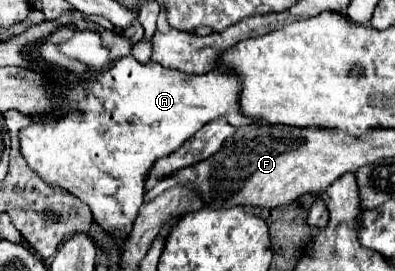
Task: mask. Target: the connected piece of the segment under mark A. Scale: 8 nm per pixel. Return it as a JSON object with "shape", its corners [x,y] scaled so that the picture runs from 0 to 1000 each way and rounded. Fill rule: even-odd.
{"shape":[[[152,100],[137,114],[111,159],[96,159],[76,188],[76,210],[96,210],[111,232],[177,262],[182,292],[147,299],[147,358],[157,380],[157,424],[127,432],[127,439],[86,439],[76,469],[51,483],[51,542],[56,572],[71,594],[71,609],[116,668],[147,675],[197,734],[208,734],[238,786],[238,815],[268,852],[273,867],[294,875],[324,875],[339,830],[339,808],[349,801],[349,771],[365,749],[365,668],[380,638],[385,609],[430,565],[441,565],[481,498],[491,498],[511,461],[527,446],[542,446],[552,432],[567,432],[582,446],[582,461],[638,461],[648,454],[638,432],[623,432],[608,410],[603,351],[613,336],[613,292],[592,262],[532,262],[511,277],[476,277],[461,262],[430,262],[400,232],[359,240],[334,203],[309,210],[294,247],[273,247],[258,269],[233,269],[213,232],[203,232],[192,210],[162,203],[152,188],[152,166],[182,144],[192,107]]]}

